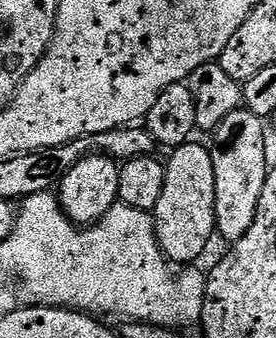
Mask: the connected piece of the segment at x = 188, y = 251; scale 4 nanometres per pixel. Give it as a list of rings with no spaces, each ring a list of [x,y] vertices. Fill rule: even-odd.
[[[186,143],[178,145],[172,150],[169,161],[164,162],[165,178],[163,179],[163,195],[159,203],[152,209],[153,231],[157,234],[157,244],[165,252],[170,262],[178,266],[185,265],[188,261],[197,261],[205,253],[209,240],[215,237],[217,220],[215,219],[215,167],[213,154],[208,148],[201,145]]]

